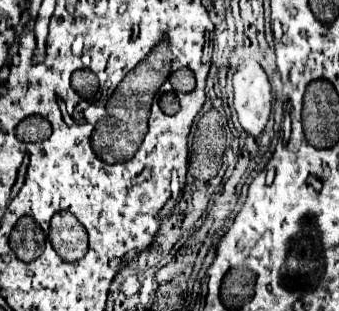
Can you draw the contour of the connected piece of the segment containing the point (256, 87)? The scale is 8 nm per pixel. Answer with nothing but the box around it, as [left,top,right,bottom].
[233,61,271,135]

